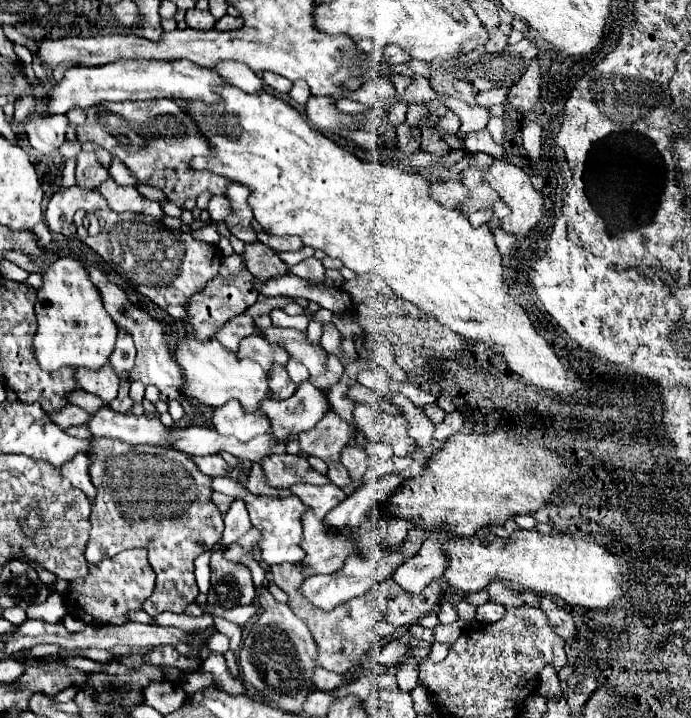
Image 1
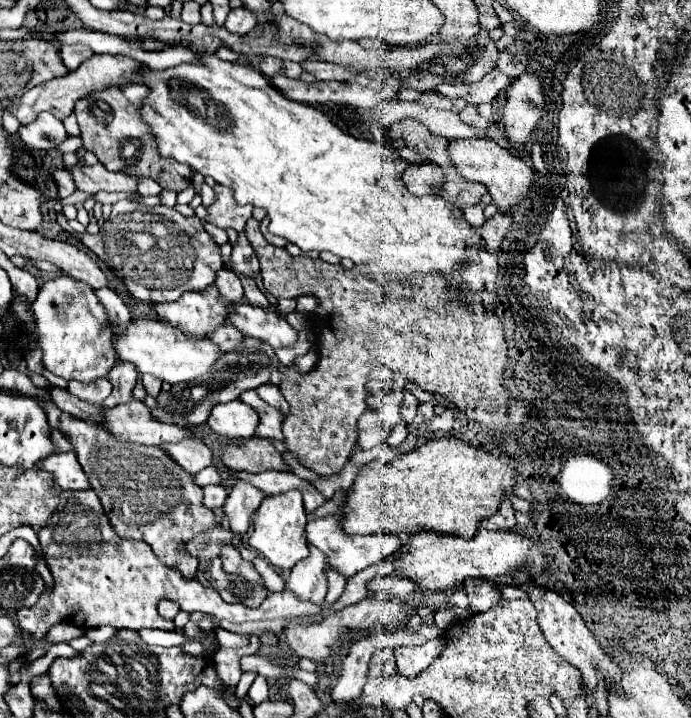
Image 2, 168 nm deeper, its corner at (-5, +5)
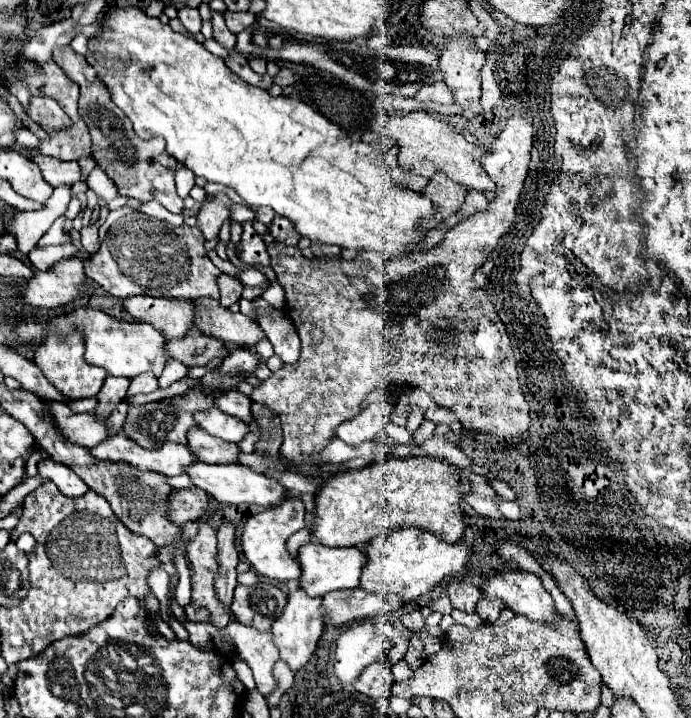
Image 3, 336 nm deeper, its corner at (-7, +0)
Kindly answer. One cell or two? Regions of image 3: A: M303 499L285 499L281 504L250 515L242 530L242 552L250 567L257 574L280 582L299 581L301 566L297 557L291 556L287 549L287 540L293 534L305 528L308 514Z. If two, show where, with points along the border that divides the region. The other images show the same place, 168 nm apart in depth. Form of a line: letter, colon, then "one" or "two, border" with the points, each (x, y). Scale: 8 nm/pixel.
A: one

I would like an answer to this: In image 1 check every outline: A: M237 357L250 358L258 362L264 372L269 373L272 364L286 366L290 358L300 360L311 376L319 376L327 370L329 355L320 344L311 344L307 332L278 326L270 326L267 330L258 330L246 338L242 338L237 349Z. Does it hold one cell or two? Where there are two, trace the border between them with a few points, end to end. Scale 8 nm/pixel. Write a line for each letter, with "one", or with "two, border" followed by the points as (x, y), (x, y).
A: two, border (259, 330), (270, 340), (280, 341), (290, 357)

